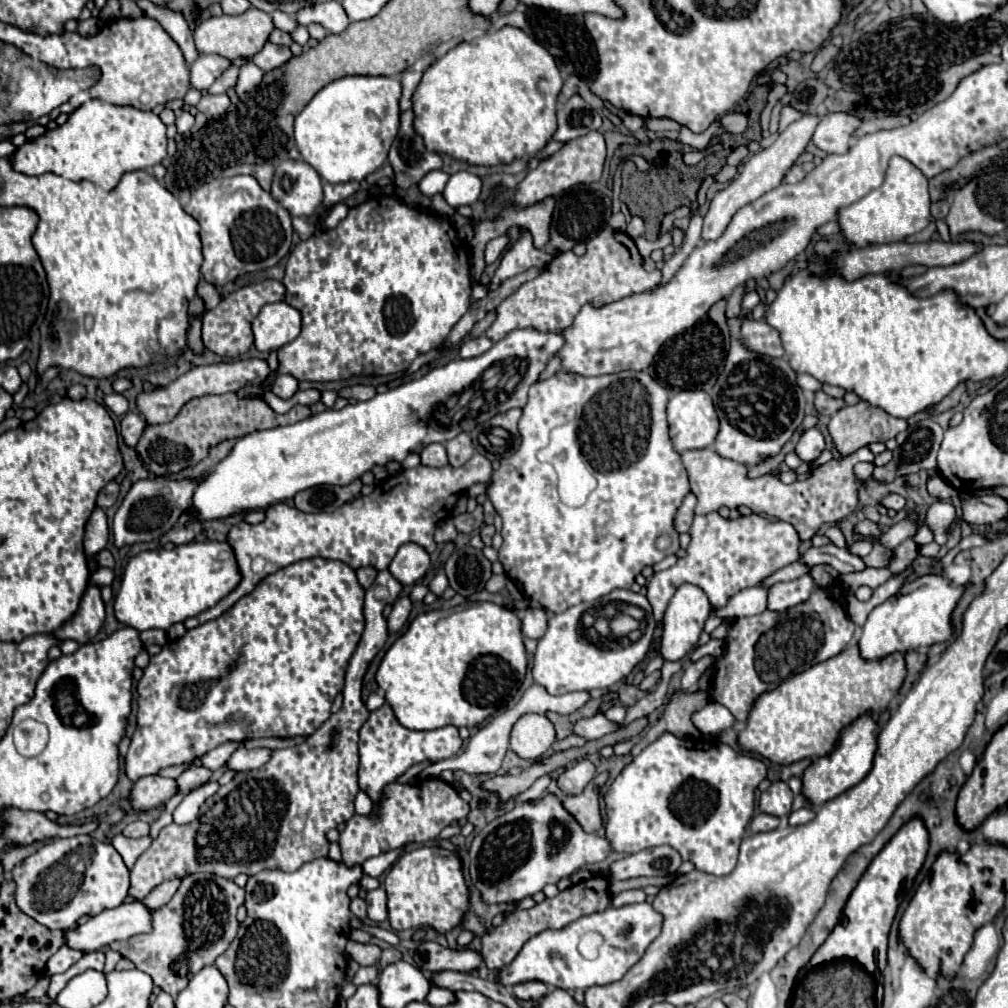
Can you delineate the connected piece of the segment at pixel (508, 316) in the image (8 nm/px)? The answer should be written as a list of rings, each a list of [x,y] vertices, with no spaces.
[[[605,229],[601,231],[601,235],[589,239],[587,253],[583,257],[577,257],[571,251],[559,253],[539,277],[523,283],[513,295],[509,295],[497,307],[497,319],[487,329],[487,337],[491,341],[499,341],[521,327],[537,327],[541,331],[563,331],[573,325],[573,319],[583,305],[593,305],[599,309],[629,295],[649,291],[659,281],[661,271],[655,269],[647,273],[643,269],[643,259],[629,235]]]

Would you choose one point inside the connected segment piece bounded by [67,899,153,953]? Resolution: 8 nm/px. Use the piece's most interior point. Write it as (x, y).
(133, 917)

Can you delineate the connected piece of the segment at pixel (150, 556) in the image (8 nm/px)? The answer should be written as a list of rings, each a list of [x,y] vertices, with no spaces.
[[[193,541],[171,551],[143,551],[125,567],[121,587],[115,595],[115,617],[137,631],[169,629],[173,623],[185,621],[187,617],[213,607],[233,591],[239,581],[241,575],[237,575],[233,549],[227,543]]]

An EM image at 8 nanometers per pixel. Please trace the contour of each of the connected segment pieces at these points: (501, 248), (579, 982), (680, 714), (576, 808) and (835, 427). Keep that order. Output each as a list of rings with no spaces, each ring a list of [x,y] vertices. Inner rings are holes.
[[[499,235],[499,237],[491,239],[487,243],[487,247],[485,247],[484,257],[486,264],[489,265],[497,261],[505,253],[509,243],[511,243],[511,239],[507,235]]]
[[[637,903],[637,905],[623,905],[623,907],[607,907],[601,913],[585,915],[563,929],[547,929],[535,935],[525,943],[517,959],[501,969],[501,983],[515,985],[523,981],[543,981],[547,985],[555,985],[561,989],[587,989],[593,985],[609,985],[619,979],[643,957],[651,941],[661,933],[663,915],[653,909],[651,903]],[[587,933],[599,933],[603,943],[597,949],[595,959],[587,959],[579,951],[581,937]],[[619,941],[619,947],[611,947],[609,943]]]
[[[673,693],[661,719],[651,727],[651,737],[665,731],[675,733],[679,739],[699,739],[701,733],[693,725],[691,715],[709,703],[707,693]]]
[[[591,783],[581,795],[569,795],[563,799],[565,807],[573,811],[575,819],[585,827],[589,833],[597,833],[603,827],[603,813],[601,813],[601,793],[597,785]]]
[[[867,401],[843,407],[829,421],[829,433],[837,443],[837,451],[841,455],[849,455],[859,447],[857,441],[889,439],[889,435],[897,433],[897,425],[891,425],[889,417],[889,413],[869,405]]]

